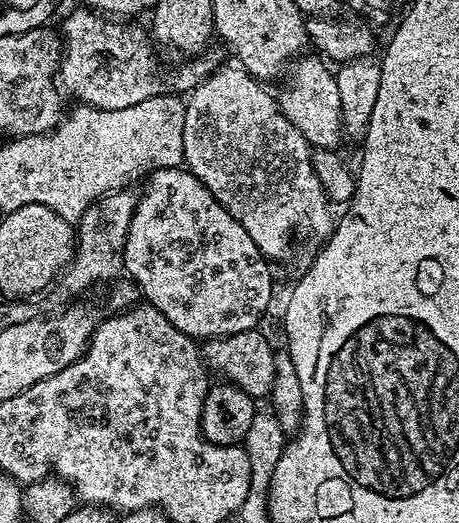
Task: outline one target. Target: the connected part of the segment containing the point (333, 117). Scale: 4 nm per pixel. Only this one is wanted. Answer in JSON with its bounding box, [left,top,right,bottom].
[277,54,344,149]

